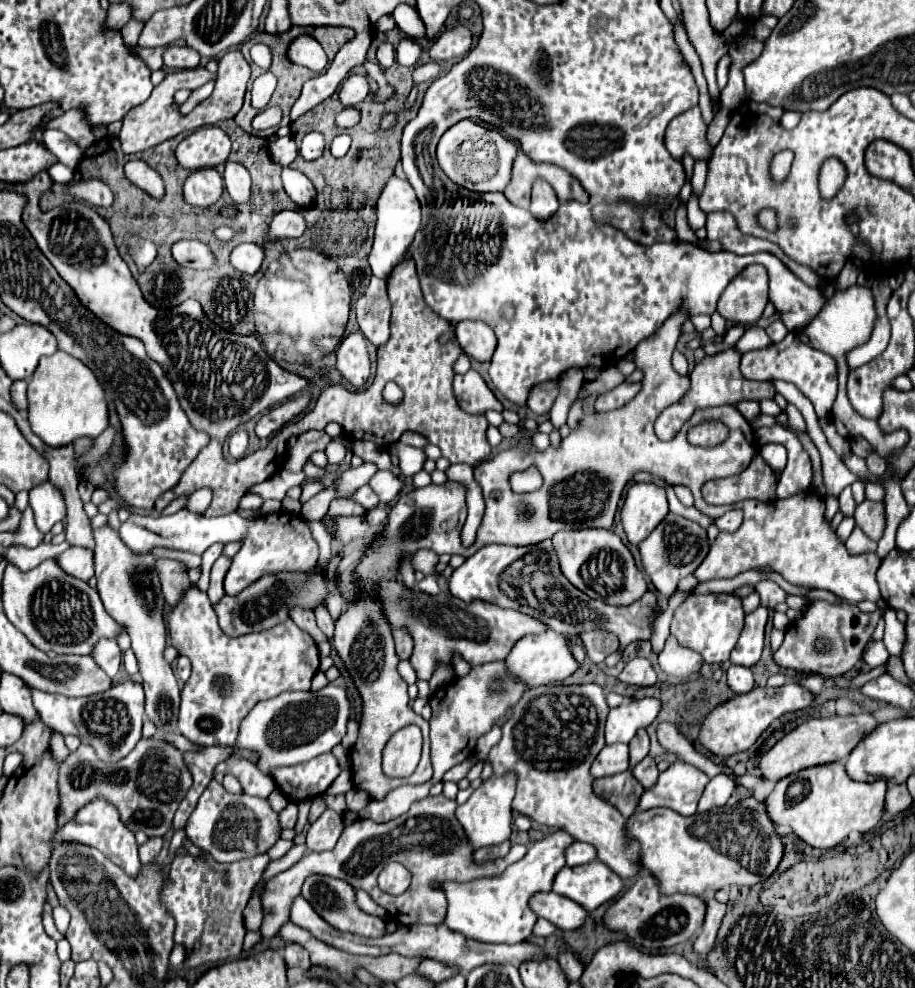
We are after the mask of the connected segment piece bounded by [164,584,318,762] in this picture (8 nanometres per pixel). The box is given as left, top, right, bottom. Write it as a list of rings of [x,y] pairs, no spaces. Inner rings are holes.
[[[190,584],[180,594],[176,606],[166,612],[164,622],[168,626],[170,644],[192,662],[192,674],[182,688],[180,734],[196,746],[232,746],[238,754],[254,762],[250,752],[236,748],[238,724],[260,700],[274,698],[286,690],[310,690],[310,680],[318,670],[314,640],[292,620],[258,634],[228,638],[220,632],[207,594],[196,584]]]

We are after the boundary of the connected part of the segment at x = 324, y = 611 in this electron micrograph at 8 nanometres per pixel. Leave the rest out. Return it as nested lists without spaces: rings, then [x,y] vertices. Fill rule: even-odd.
[[[326,605],[317,608],[314,612],[316,623],[319,629],[327,636],[329,640],[333,638],[335,623],[332,620]]]

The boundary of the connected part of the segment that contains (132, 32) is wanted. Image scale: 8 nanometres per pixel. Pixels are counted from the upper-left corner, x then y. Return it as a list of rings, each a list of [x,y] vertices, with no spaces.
[[[130,20],[122,30],[120,30],[120,34],[122,34],[122,38],[124,38],[124,46],[128,48],[128,50],[132,50],[132,48],[136,48],[136,40],[138,40],[138,36],[140,36],[140,30],[142,30],[142,22],[136,22],[136,20]]]

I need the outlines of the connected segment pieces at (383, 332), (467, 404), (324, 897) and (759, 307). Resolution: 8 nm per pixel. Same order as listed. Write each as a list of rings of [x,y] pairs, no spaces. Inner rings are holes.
[[[370,279],[370,286],[356,302],[356,316],[360,330],[374,344],[382,344],[388,340],[388,324],[390,324],[390,300],[386,294],[386,280]]]
[[[476,370],[454,376],[454,396],[458,406],[470,414],[484,414],[488,410],[502,412],[502,404]]]
[[[312,874],[302,884],[302,898],[306,898],[312,904],[312,908],[328,924],[332,924],[336,930],[344,930],[344,932],[352,932],[352,934],[358,934],[358,936],[368,936],[368,938],[384,936],[386,922],[382,918],[378,918],[378,916],[370,916],[370,914],[362,912],[356,906],[356,902],[354,902],[354,888],[350,884],[346,884],[344,880],[322,876],[322,874]]]
[[[758,264],[744,270],[722,292],[718,314],[724,320],[752,326],[760,320],[768,304],[768,275],[766,269]]]

